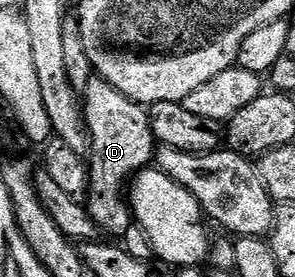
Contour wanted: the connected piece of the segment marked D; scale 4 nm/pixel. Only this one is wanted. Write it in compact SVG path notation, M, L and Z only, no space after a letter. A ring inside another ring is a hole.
M94 74L91 75L90 81L88 82L84 91L80 94L82 101L82 116L86 119L86 135L88 137L88 167L90 173L88 174L88 190L86 191L85 206L88 210L88 214L92 218L92 222L98 227L99 233L105 234L110 238L121 238L126 231L129 230L130 225L135 223L133 212L130 211L130 202L128 199L128 185L133 181L134 177L142 171L143 168L151 167L152 161L156 156L156 141L152 134L152 126L150 125L150 113L143 105L135 102L132 98L128 98L124 94L120 94L120 90L113 88L108 82L104 82L101 78Z

